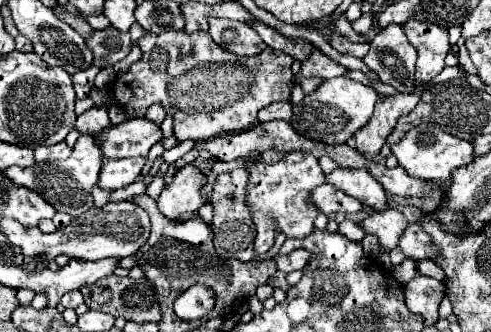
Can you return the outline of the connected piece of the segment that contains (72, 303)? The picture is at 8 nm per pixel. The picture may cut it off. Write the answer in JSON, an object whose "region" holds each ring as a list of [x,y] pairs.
{"region":[[[73,290],[73,292],[67,292],[63,298],[61,298],[61,304],[65,308],[77,308],[79,304],[83,304],[83,296],[79,290]]]}

